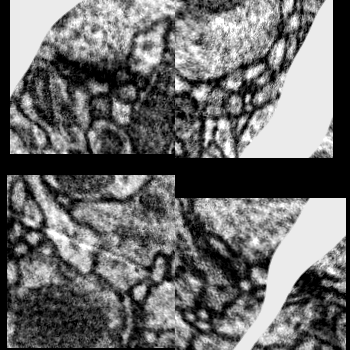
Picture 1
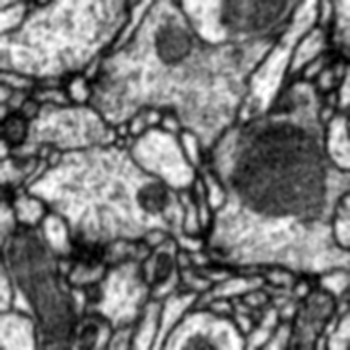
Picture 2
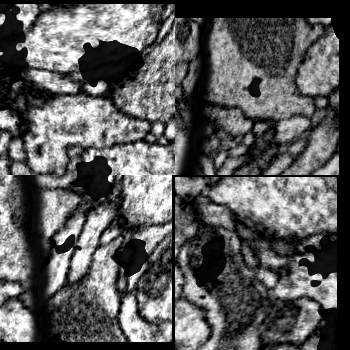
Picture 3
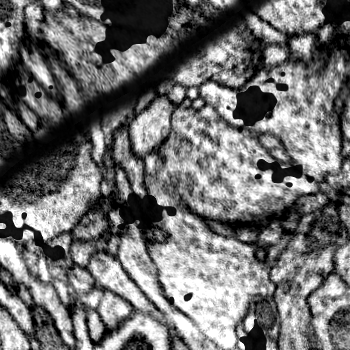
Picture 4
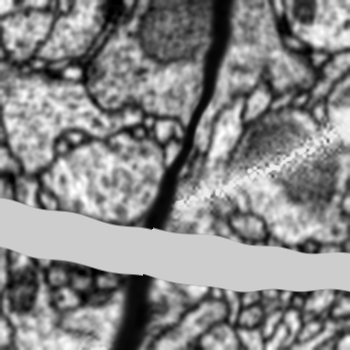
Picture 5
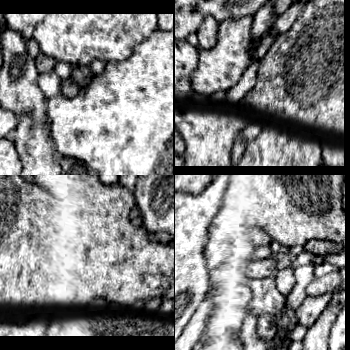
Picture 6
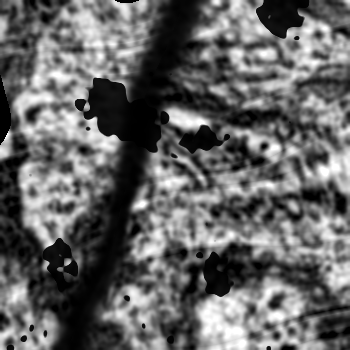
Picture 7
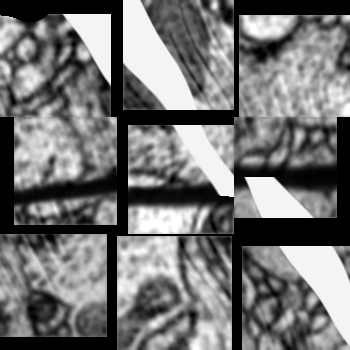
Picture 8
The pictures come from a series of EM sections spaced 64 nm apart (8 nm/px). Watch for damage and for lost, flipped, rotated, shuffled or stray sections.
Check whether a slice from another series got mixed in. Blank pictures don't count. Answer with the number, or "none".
7

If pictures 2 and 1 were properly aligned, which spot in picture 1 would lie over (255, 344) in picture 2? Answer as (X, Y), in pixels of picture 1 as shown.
(229, 152)

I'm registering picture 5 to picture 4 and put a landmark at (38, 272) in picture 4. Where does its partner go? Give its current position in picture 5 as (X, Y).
(285, 313)

